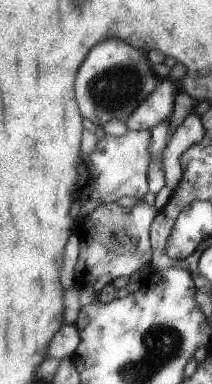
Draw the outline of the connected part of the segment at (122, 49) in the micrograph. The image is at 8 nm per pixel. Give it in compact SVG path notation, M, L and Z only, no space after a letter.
M117 38L103 40L97 48L91 48L81 64L81 76L77 76L77 104L81 104L81 116L103 126L108 120L125 120L158 86L145 54L133 50Z

